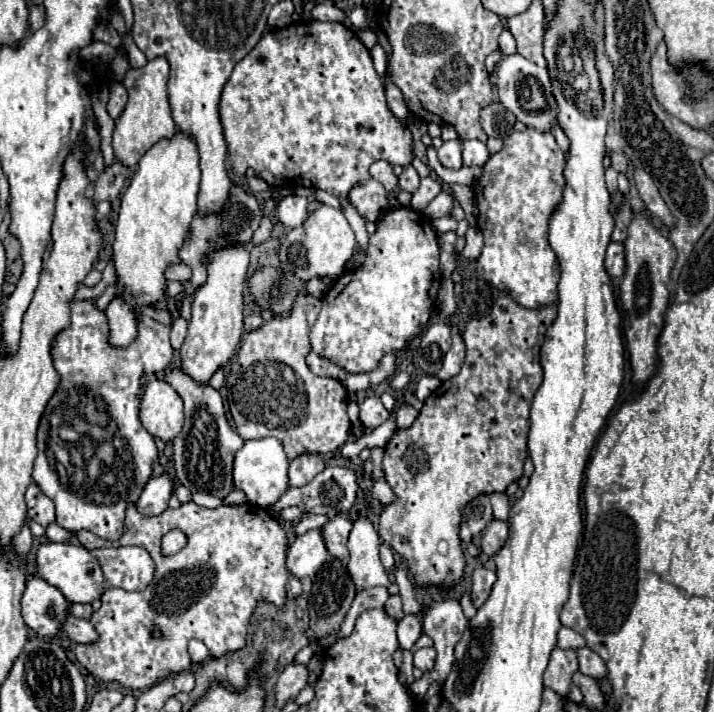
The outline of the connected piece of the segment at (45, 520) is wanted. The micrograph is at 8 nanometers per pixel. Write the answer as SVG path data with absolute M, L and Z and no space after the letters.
M32 482L26 490L28 518L38 522L40 526L50 526L54 522L54 502Z

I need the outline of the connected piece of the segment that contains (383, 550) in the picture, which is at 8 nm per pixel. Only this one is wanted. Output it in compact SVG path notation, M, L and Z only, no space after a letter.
M386 544L380 546L380 560L382 560L382 564L384 564L386 572L388 572L388 578L394 580L394 572L392 572L392 568L394 568L394 552L392 552L390 546L386 546Z

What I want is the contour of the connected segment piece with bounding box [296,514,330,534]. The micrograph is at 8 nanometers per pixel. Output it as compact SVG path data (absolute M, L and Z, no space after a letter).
M304 516L298 524L296 524L296 534L304 534L304 532L308 532L308 530L312 530L312 528L322 528L326 522L328 522L330 518L326 518L326 516Z

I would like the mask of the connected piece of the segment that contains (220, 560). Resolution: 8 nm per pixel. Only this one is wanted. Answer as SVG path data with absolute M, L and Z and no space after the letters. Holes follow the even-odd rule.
M194 502L182 504L180 508L172 510L166 508L158 516L146 516L142 514L134 504L126 508L126 522L124 522L124 534L120 540L110 542L102 540L96 534L88 530L76 532L76 538L80 544L88 550L92 548L108 548L108 546L142 546L150 552L150 556L156 562L156 574L154 580L142 590L142 592L126 592L126 590L106 590L102 594L102 606L96 610L90 618L94 628L100 634L98 644L78 644L76 646L76 658L78 662L96 678L104 682L120 682L126 688L132 690L146 690L150 684L156 684L162 676L170 676L174 672L182 672L190 668L186 642L190 638L204 640L204 644L210 650L210 656L220 658L228 652L240 650L246 640L246 626L250 620L250 614L256 606L256 600L264 598L268 602L274 602L276 606L284 604L286 598L286 584L288 584L288 570L286 570L286 532L282 526L268 514L268 510L262 510L252 504L242 506L220 506L214 510L200 508ZM170 530L182 530L188 536L188 544L176 552L174 556L162 556L160 554L160 540ZM158 624L166 638L154 640L150 630Z

